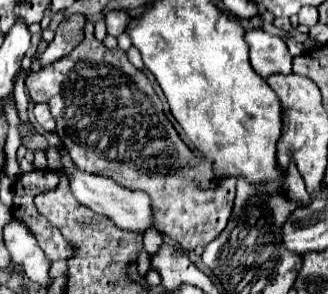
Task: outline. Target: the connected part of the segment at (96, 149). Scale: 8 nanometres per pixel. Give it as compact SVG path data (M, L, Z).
M88 21L86 27L84 27L84 39L80 41L80 45L78 45L76 49L72 49L68 55L60 57L60 59L54 61L52 65L42 67L40 71L30 71L30 73L28 73L28 77L26 77L24 83L26 83L26 89L28 89L30 99L32 99L34 103L48 103L48 105L50 105L52 117L56 119L56 133L58 133L58 137L62 139L62 143L66 145L66 149L70 151L74 163L76 163L80 169L84 169L84 171L88 171L88 173L94 173L94 175L112 177L116 183L120 183L120 185L124 185L124 187L128 187L128 189L140 189L140 191L148 193L148 195L150 195L150 201L152 201L152 211L154 211L154 213L152 213L152 215L154 215L154 225L156 225L156 229L158 229L160 233L172 237L172 239L174 239L182 249L186 249L186 251L194 251L196 247L206 247L210 241L214 241L214 239L218 237L218 233L224 231L224 227L226 227L226 223L228 223L228 219L230 219L232 205L234 205L234 189L214 189L214 187L212 187L212 181L210 181L210 179L212 179L212 161L202 159L202 157L196 157L196 155L182 143L182 139L178 137L176 129L172 127L172 123L170 123L168 117L164 115L162 101L160 101L158 95L154 93L150 81L146 79L146 75L144 75L140 69L136 69L136 67L126 59L126 51L122 51L122 49L108 49L102 41L98 41L98 39L92 35L92 29L94 29L94 25L92 25L92 21Z

